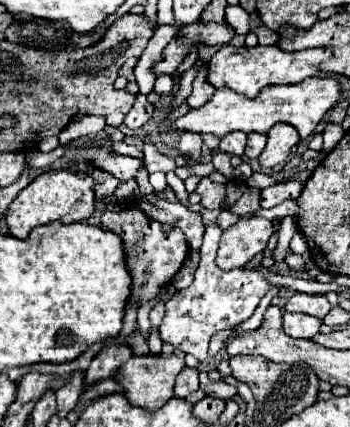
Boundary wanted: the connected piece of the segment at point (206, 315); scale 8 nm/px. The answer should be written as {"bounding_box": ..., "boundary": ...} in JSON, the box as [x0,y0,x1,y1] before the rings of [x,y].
{"bounding_box":[159,221,269,361],"boundary":[[[211,221],[205,229],[203,245],[201,245],[201,263],[195,271],[195,279],[187,289],[179,289],[167,303],[167,311],[163,317],[163,323],[159,325],[161,339],[165,343],[171,343],[173,347],[179,347],[183,353],[191,353],[199,361],[205,361],[209,357],[209,339],[221,331],[235,327],[243,321],[247,321],[253,311],[257,309],[261,297],[269,291],[269,281],[257,273],[257,271],[247,271],[247,269],[233,269],[225,271],[217,267],[215,263],[215,253],[217,253],[217,243],[221,237],[221,229],[217,221]]]}

